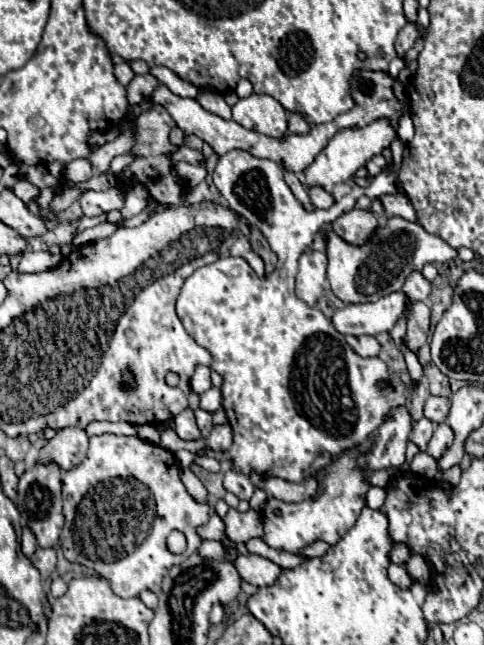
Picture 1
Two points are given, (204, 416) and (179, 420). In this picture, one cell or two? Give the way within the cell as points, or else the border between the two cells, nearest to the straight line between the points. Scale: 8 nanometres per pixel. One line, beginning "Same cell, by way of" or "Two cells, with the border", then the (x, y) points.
Two cells, with the border (195, 410), (196, 423), (200, 428), (201, 436)

